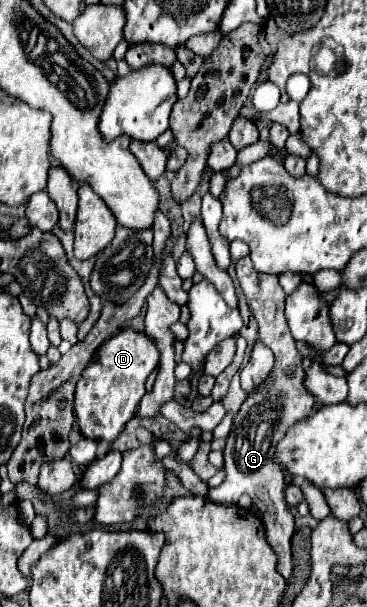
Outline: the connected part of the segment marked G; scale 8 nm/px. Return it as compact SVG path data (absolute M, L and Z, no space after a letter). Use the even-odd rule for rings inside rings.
M243 258L235 264L237 282L247 298L249 310L259 324L259 342L263 342L275 356L275 366L271 370L269 382L255 392L255 396L247 396L241 410L237 412L231 434L227 438L227 446L223 452L225 462L225 480L221 486L207 492L207 498L215 504L237 504L241 494L249 494L253 504L261 510L261 520L267 532L267 542L275 550L279 564L277 570L285 580L291 576L291 536L293 536L293 514L285 502L285 470L279 462L275 462L275 450L279 440L287 434L287 430L307 420L313 412L315 398L305 388L305 370L299 360L299 352L295 352L295 340L289 334L285 324L285 292L275 276L261 276L253 270L251 260Z

